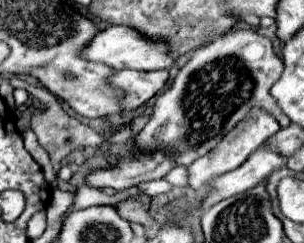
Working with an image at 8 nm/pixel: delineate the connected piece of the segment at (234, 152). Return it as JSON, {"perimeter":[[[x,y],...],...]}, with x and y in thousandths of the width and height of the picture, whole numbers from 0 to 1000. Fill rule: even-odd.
{"perimeter":[[[826,453],[826,469],[793,494],[753,551],[747,568],[734,568],[720,584],[720,601],[707,601],[707,617],[688,617],[674,642],[661,642],[655,658],[641,658],[628,683],[622,683],[622,757],[635,782],[655,782],[674,749],[701,741],[707,724],[727,724],[740,708],[760,708],[773,691],[786,691],[878,568],[891,568],[924,519],[911,510],[911,494],[898,477],[885,477],[878,461],[865,453]]]}

